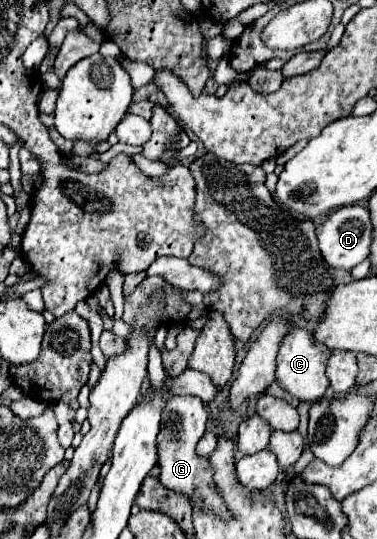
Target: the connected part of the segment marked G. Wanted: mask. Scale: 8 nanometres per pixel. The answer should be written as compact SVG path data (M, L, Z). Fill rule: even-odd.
M173 395L167 399L165 409L161 413L161 425L157 435L157 465L161 467L159 481L165 489L189 497L191 507L199 507L205 513L215 513L223 521L231 521L231 511L223 503L221 495L215 491L213 469L207 457L199 457L195 453L199 439L205 435L205 423L207 423L207 411L203 401L199 401L199 397Z

